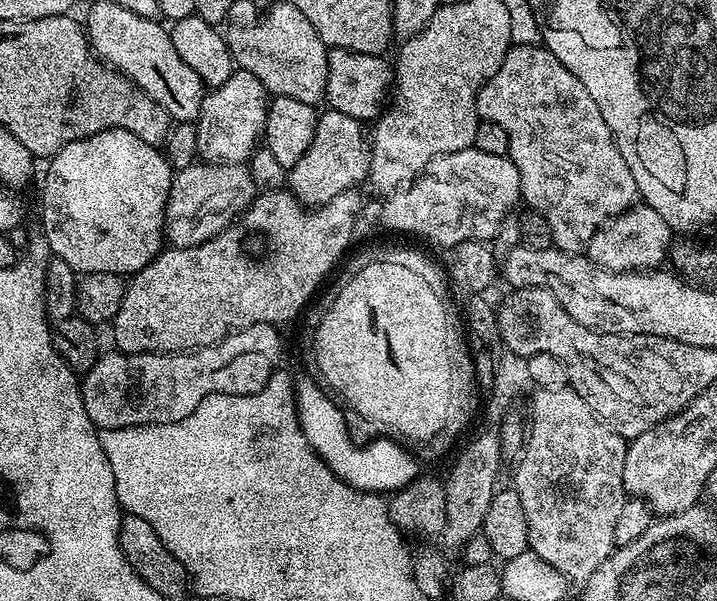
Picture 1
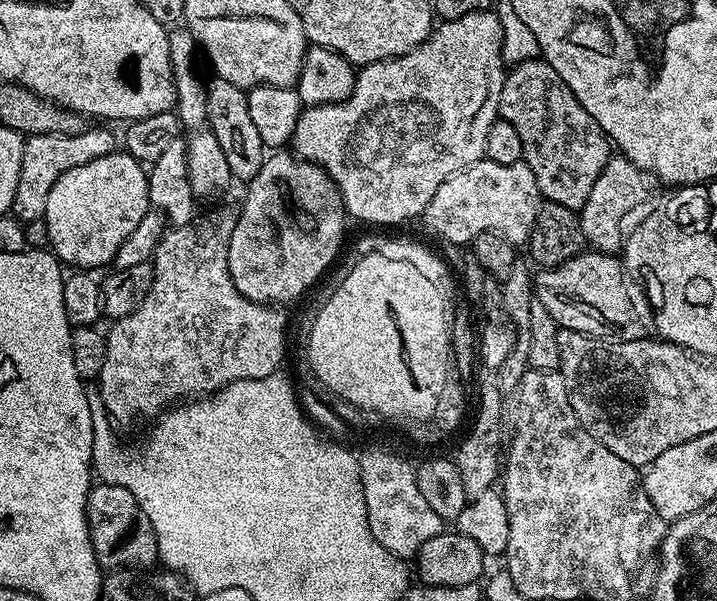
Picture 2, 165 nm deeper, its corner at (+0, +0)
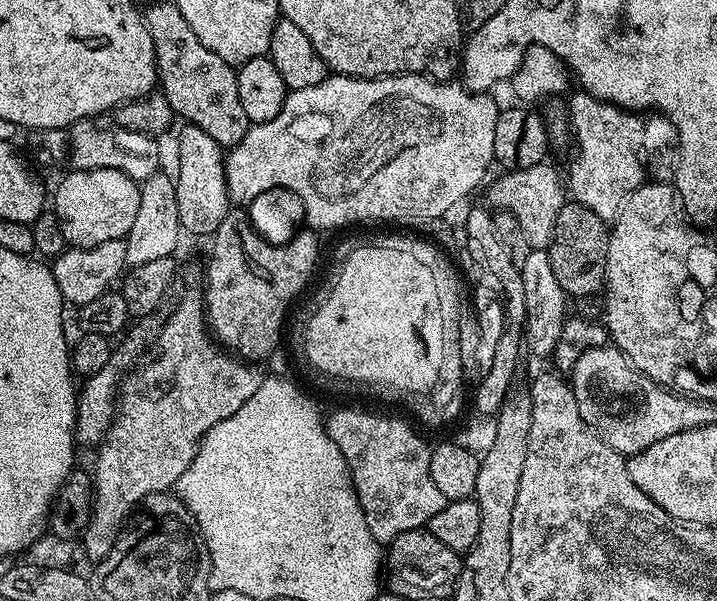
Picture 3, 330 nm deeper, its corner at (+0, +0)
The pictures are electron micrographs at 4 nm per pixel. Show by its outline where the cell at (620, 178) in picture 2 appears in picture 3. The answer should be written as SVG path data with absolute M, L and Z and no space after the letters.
M583 90L574 92L567 97L566 115L574 144L576 140L576 157L568 168L568 176L566 172L566 188L575 203L594 210L598 218L612 222L628 193L645 183L644 147L652 148L656 144L658 155L668 156L671 152L673 155L676 127L662 115L652 114L644 121L640 117L643 115L635 111L608 104Z

